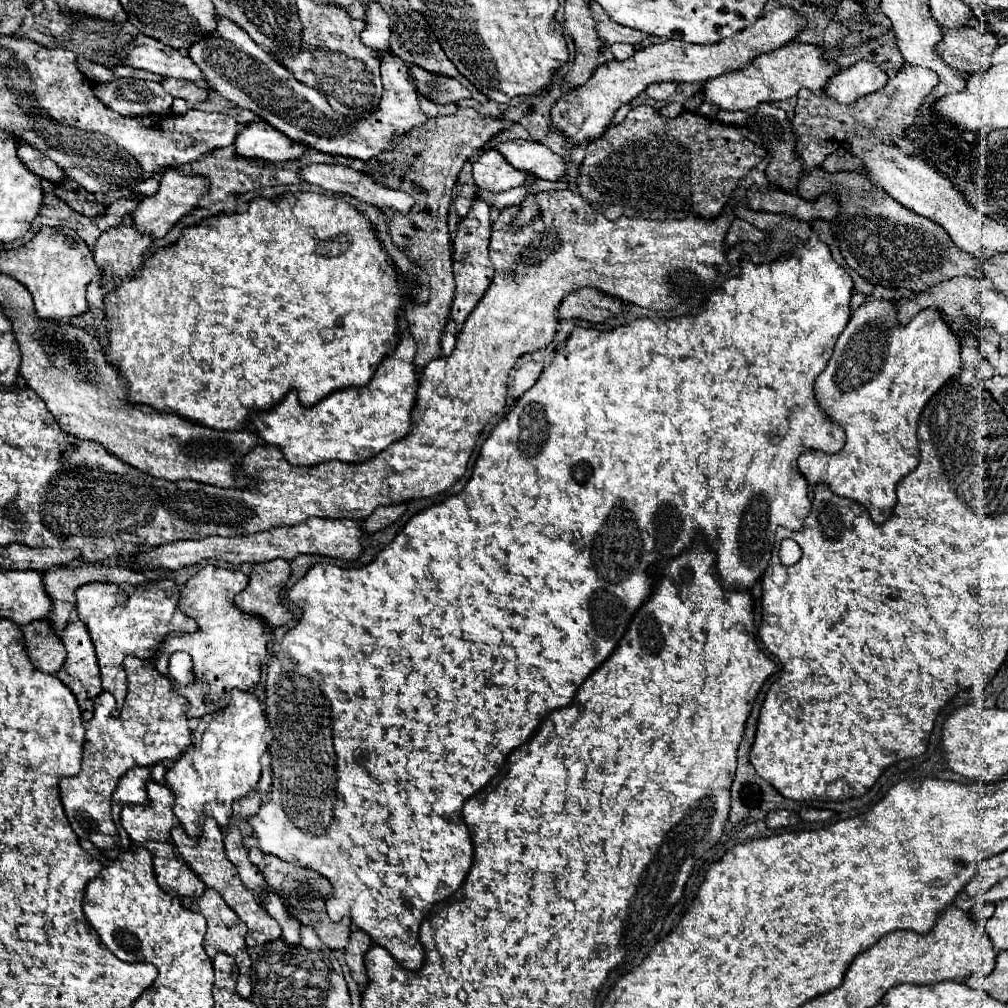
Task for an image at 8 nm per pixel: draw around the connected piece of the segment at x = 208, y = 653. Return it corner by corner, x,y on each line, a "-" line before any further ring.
204,566
182,588
178,608
186,616
192,616
196,620
198,630
194,634
168,636
160,646
160,654
154,656
154,664
164,676
168,676
166,664
170,654
174,654
176,650
184,650
192,656
196,684
190,688
180,688
180,686
176,688
178,694
182,694
190,704
186,712
188,718
200,718
208,712
226,706
230,690
238,688
242,692
248,692
260,682
262,664
266,662
268,656
270,634
260,618
244,614
232,604
232,598
238,592
242,592
246,584
248,584
248,576
242,574
240,570

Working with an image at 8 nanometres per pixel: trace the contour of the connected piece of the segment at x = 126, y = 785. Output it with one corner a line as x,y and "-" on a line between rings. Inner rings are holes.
138,766
132,768
120,782
118,790
112,794
112,814
118,824
118,814
124,804
148,804
148,794
146,794
146,782
150,780
150,768

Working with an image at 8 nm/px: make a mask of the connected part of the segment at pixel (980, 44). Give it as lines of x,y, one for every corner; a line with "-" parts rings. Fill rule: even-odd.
962,26
962,28
942,28
942,40
934,46
936,54
952,68
956,70
972,70
972,72
982,72
990,64
990,54
996,50
998,38
992,36
988,30
976,30
972,26

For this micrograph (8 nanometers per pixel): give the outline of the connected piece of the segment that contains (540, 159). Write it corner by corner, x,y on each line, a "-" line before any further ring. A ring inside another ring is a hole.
506,140
498,144
498,152
514,168
532,172
536,178
542,180
556,182
566,174
564,158
534,140

